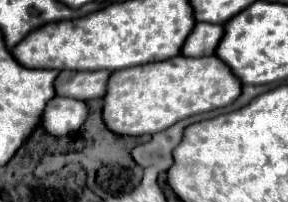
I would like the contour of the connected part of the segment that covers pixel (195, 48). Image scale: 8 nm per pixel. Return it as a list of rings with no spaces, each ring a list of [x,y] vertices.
[[[199,22],[187,42],[183,44],[183,56],[211,56],[215,52],[215,44],[219,44],[219,36],[223,36],[221,24]]]

